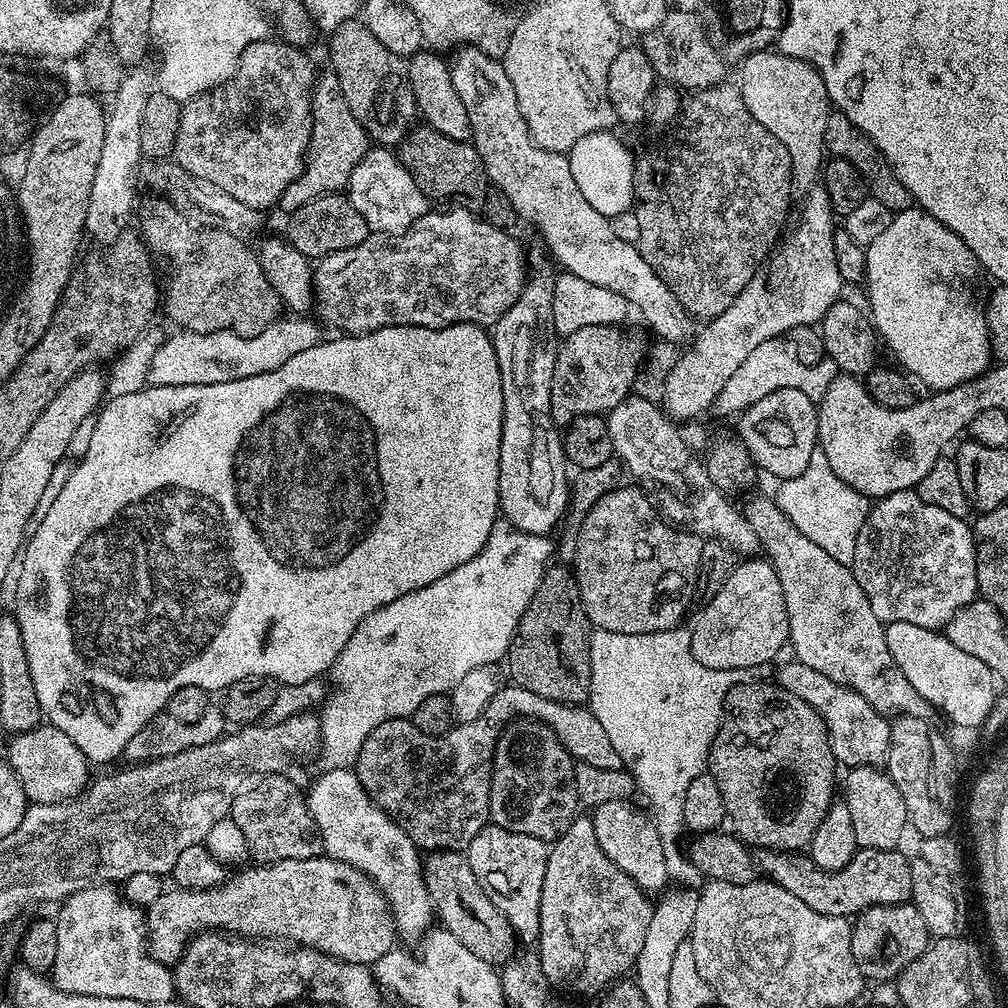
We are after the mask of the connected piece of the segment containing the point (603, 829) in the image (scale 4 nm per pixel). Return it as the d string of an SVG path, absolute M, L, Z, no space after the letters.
M629 799L604 802L593 809L590 819L603 853L641 889L656 894L663 891L669 881L666 874L665 854L652 816L647 811L642 812L632 803L633 801Z

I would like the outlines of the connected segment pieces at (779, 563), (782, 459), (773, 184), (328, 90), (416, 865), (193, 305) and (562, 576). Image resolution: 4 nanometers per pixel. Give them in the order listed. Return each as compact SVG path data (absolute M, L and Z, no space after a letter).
M756 496L748 505L743 505L742 511L746 522L750 524L750 530L754 530L754 534L758 534L763 555L771 561L773 569L777 572L778 581L781 583L782 593L785 595L786 614L789 616L788 639L790 648L796 651L795 659L801 664L810 666L810 670L818 670L818 674L826 674L826 678L830 678L834 682L838 682L842 686L862 694L862 698L866 698L870 702L870 706L874 706L877 712L881 714L892 712L891 714L896 716L927 717L929 715L928 712L930 712L930 705L921 698L918 690L914 690L914 686L910 686L910 682L906 682L906 674L902 674L902 670L898 670L898 666L886 646L886 634L884 633L886 625L878 618L878 614L874 614L874 609L870 607L870 598L866 598L866 594L862 594L862 586L858 586L851 567L838 562L834 558L830 558L830 554L826 554L826 550L822 550L822 546L818 546L815 542L810 542L810 538L806 538L806 534L802 534L802 530L798 530L798 526L794 526L794 522L790 522L790 518L786 518L786 514L782 514L782 510L777 506L775 499L768 498L768 500L763 500L762 497Z
M782 388L739 415L738 438L751 455L753 463L764 471L786 481L798 477L809 466L810 457L818 448L817 405L794 388Z
M725 82L714 88L702 88L695 94L689 95L686 103L681 107L672 128L649 152L644 152L635 157L636 169L634 170L634 186L632 199L634 213L636 212L636 232L640 237L634 240L641 256L650 264L659 278L675 294L677 302L681 304L689 317L697 316L700 322L707 322L722 314L746 290L746 286L754 278L754 274L769 259L770 253L777 247L781 239L784 219L788 216L788 203L793 202L794 196L791 186L791 158L786 147L778 138L774 138L764 126L759 125L751 116L740 96L740 89L735 83Z
M331 70L321 71L317 75L315 86L312 87L312 133L308 142L308 154L304 158L304 169L280 195L279 211L290 214L306 206L306 202L314 198L347 189L354 166L358 166L358 162L368 153L369 147L370 139L354 118L353 112L346 106L338 78Z
M330 768L321 771L321 776L307 789L308 809L314 818L316 828L320 831L320 843L323 855L334 858L338 862L346 862L362 874L366 874L380 890L380 895L388 903L388 911L396 931L412 942L419 941L420 937L433 927L434 911L431 899L427 894L426 882L423 880L423 863L421 849L416 847L408 835L391 820L381 808L372 801L370 794L358 782L352 768Z
M156 194L151 198L140 208L139 235L149 252L159 259L161 256L172 260L162 308L168 311L177 329L203 336L211 332L253 336L281 319L281 298L274 286L266 282L255 251L248 249L245 241L221 228L197 227L163 196Z
M571 567L547 568L534 598L530 598L530 606L526 606L522 614L516 634L519 638L512 641L506 657L506 665L512 671L511 679L526 685L534 694L542 694L542 698L579 705L586 688L585 678L592 673L592 667L585 649L572 648L568 640L587 641L590 625Z

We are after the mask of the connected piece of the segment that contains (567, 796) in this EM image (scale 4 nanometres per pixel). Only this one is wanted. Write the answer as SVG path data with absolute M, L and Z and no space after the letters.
M531 718L513 720L496 739L492 776L488 779L489 821L514 834L530 834L530 838L538 838L545 842L556 840L572 825L578 815L578 801L574 786L575 773L576 764L572 755L566 750L566 746L562 746L562 742L558 742L550 726Z

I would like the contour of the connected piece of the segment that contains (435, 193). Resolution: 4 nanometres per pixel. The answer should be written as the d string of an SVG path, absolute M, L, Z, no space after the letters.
M413 127L398 144L402 166L406 166L410 178L418 182L418 190L422 190L428 201L436 203L437 200L440 206L449 204L457 208L479 209L490 183L475 146L463 140L446 138L446 134L438 134L430 127L419 127Z

